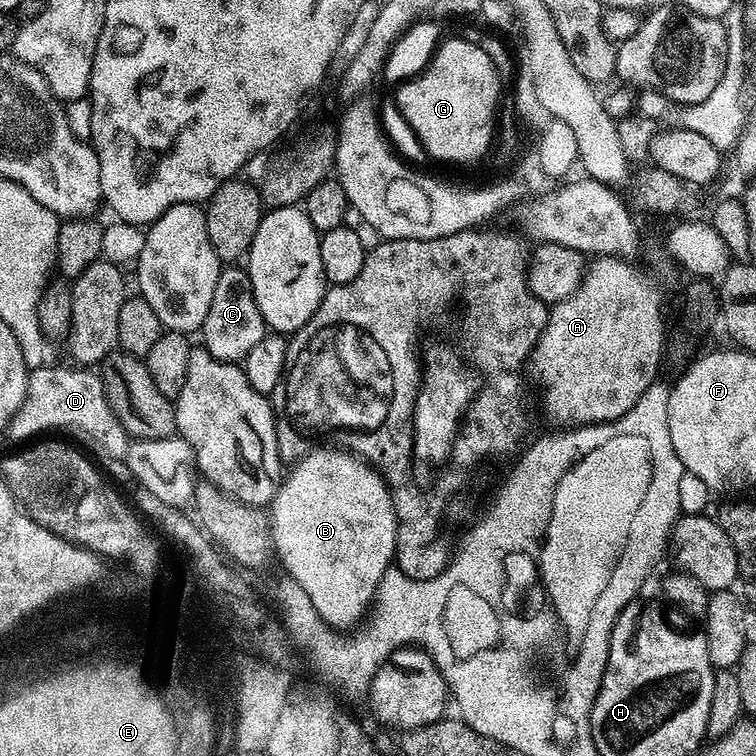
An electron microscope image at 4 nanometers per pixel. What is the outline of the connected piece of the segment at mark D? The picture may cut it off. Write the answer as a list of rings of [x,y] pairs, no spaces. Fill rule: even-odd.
[[[45,366],[29,371],[28,396],[9,422],[6,435],[12,440],[28,442],[41,434],[51,433],[48,432],[51,428],[69,428],[73,436],[71,439],[83,445],[93,457],[115,456],[125,459],[128,455],[130,437],[112,409],[108,395],[104,393],[103,379],[97,373],[95,376],[92,373],[95,371],[87,367],[71,367]]]

